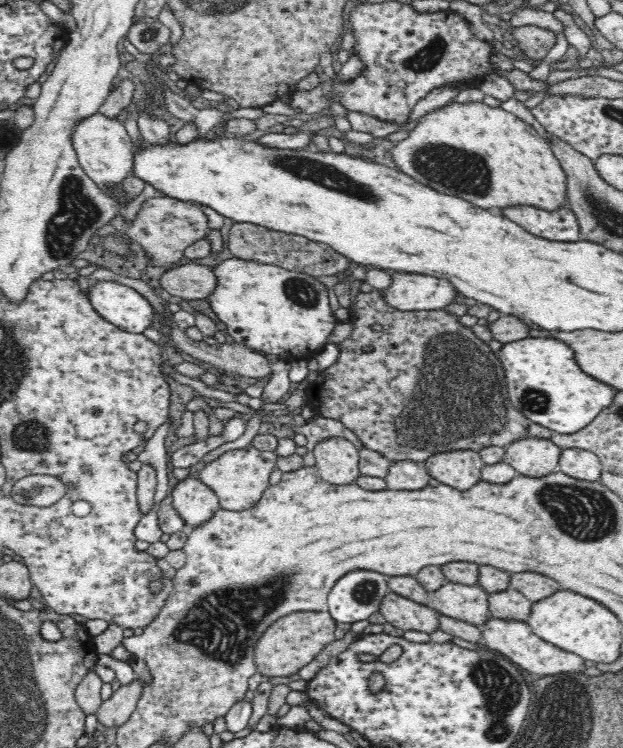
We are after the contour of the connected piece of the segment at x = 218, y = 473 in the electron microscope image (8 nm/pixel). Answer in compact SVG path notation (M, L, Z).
M251 445L247 448L224 452L216 460L206 463L200 470L200 481L208 486L219 499L224 510L246 510L252 508L262 498L269 486L272 470L277 466L277 455L272 452L260 452Z

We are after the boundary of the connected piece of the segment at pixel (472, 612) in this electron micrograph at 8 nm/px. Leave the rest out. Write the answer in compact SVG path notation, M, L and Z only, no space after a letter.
M446 582L438 590L430 592L427 607L474 625L486 622L490 614L488 593L479 584L468 586Z

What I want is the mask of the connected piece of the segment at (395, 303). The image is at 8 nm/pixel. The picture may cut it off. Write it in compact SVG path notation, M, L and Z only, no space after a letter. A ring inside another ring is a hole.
M392 273L392 284L389 288L383 290L384 298L387 304L402 311L435 311L446 309L446 306L454 304L461 300L456 300L456 288L452 282L444 278L434 278L425 274L412 273Z

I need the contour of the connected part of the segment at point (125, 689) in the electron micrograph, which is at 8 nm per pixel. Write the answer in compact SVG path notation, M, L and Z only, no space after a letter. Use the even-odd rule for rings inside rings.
M136 678L122 684L98 707L96 716L104 726L122 726L134 712L137 702L144 694L144 683Z

